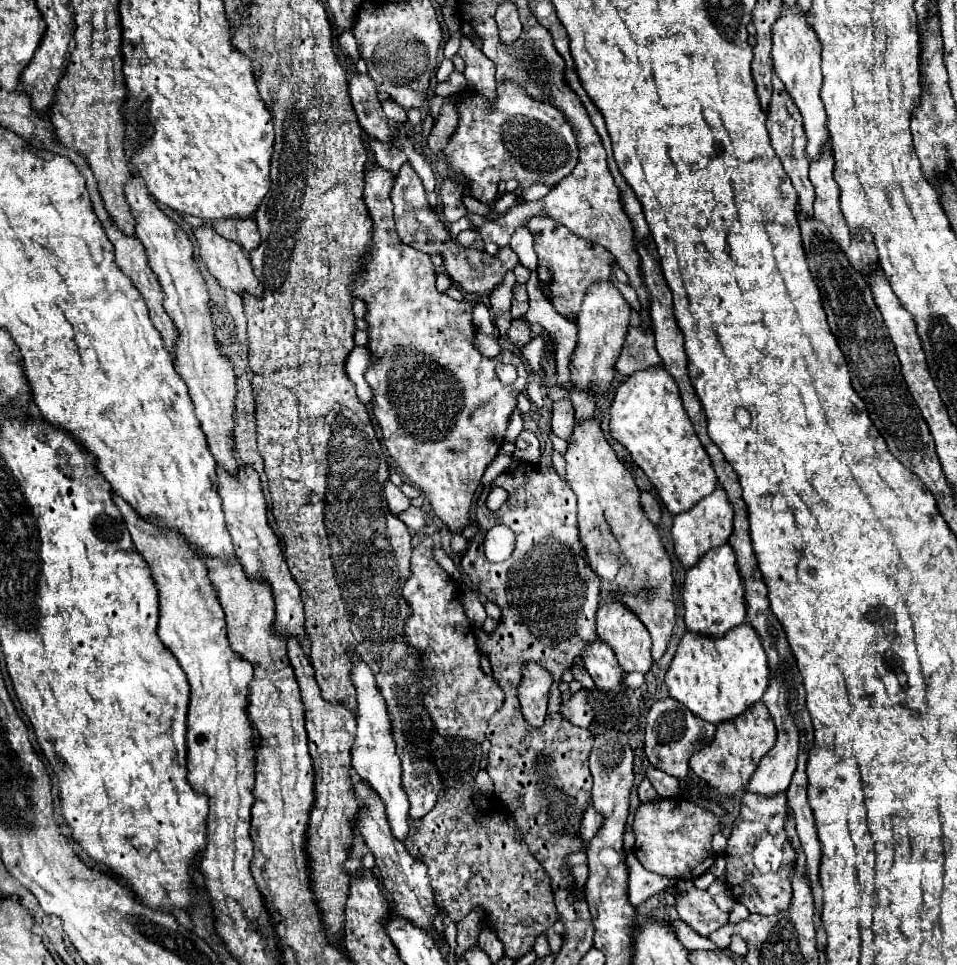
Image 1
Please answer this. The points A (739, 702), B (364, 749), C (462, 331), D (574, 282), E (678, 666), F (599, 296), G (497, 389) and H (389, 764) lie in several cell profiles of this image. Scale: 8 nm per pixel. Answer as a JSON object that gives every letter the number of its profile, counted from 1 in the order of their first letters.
{"A":1,"B":2,"C":3,"D":4,"E":1,"F":5,"G":3,"H":2}

